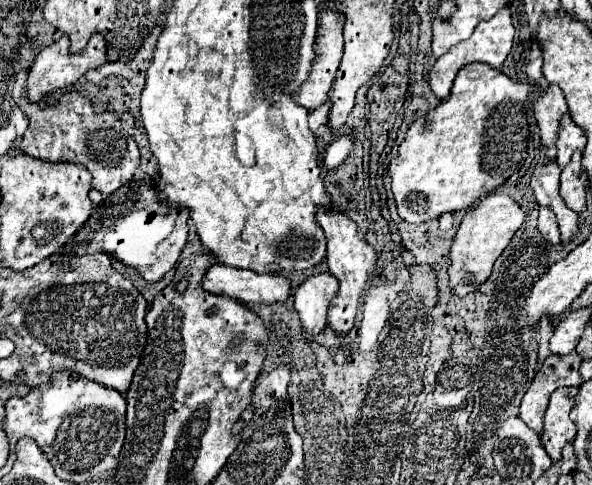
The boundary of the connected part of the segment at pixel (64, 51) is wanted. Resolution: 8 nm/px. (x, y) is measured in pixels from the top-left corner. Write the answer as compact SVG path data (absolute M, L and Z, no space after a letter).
M64 35L64 37L60 37L60 41L54 41L50 47L42 49L34 57L34 63L28 69L28 81L26 81L26 99L30 103L38 103L44 95L76 83L86 71L98 69L100 65L106 63L106 45L104 45L104 37L100 37L100 35L94 35L82 53L74 55L68 51L68 47L70 47L70 41Z

